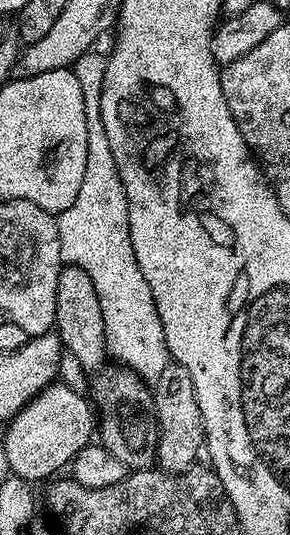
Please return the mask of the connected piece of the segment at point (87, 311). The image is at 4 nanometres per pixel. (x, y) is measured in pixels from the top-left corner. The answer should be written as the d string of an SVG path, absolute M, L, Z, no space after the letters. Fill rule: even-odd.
M65 265L58 276L58 304L54 332L60 337L61 347L67 357L78 360L84 373L90 376L90 398L104 422L116 424L126 431L138 424L140 429L157 428L156 399L149 383L134 371L119 364L111 364L106 340L106 328L102 320L102 304L98 304L98 292L94 292L94 280L82 272L82 268Z

